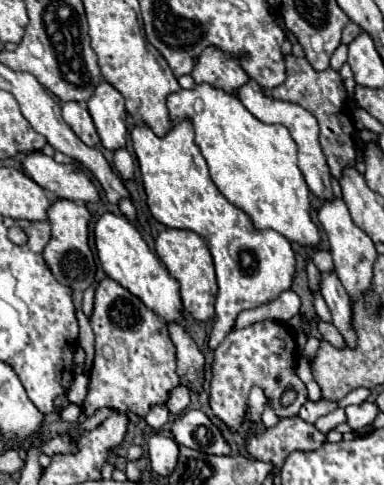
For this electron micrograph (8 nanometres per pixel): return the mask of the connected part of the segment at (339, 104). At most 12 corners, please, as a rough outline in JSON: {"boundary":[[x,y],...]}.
{"boundary":[[285,57],[271,91],[315,115],[331,175],[355,167],[355,127],[337,71]]}

